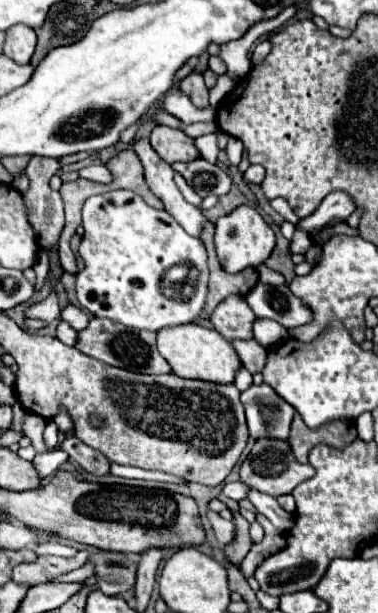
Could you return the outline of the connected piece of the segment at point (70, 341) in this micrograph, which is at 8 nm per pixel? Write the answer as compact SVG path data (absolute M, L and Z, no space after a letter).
M59 323L57 325L57 339L61 339L63 343L67 343L67 345L75 345L75 341L77 341L77 331L73 331L71 327L69 327L69 323Z

